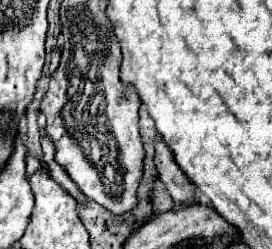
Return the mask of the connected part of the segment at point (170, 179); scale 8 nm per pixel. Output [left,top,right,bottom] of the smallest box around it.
[155,139,199,205]

